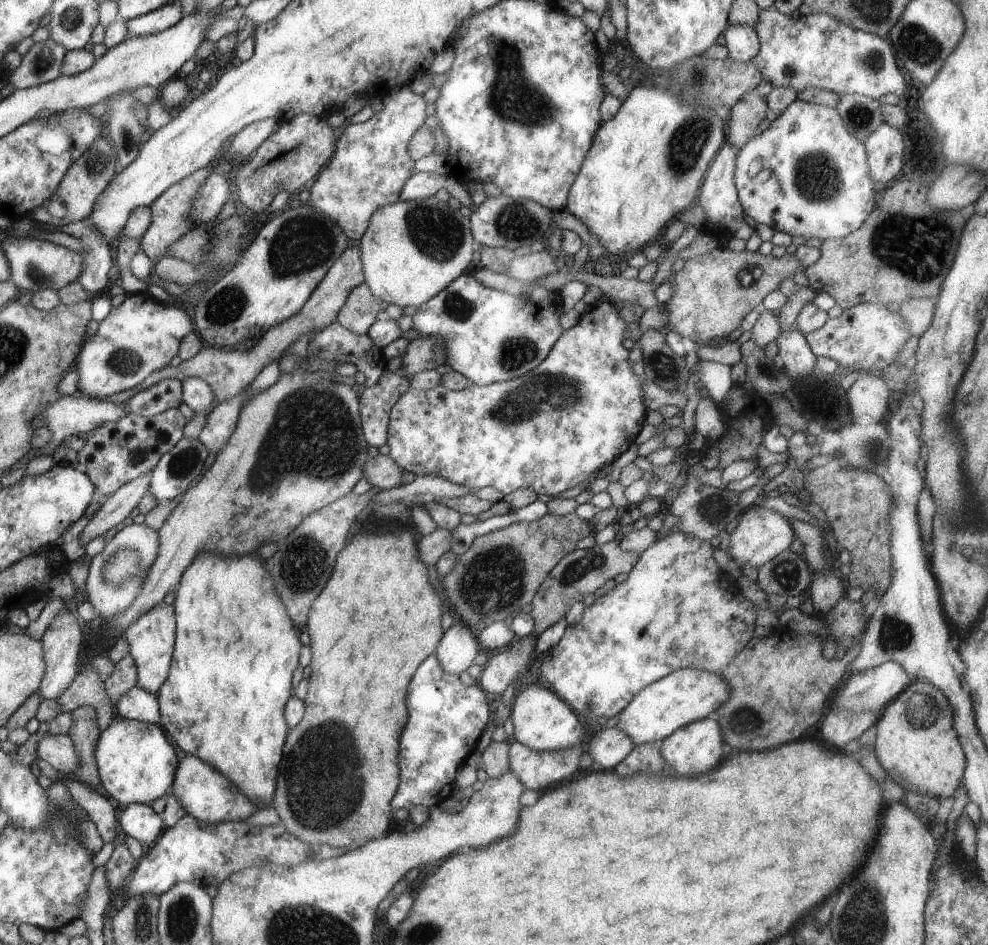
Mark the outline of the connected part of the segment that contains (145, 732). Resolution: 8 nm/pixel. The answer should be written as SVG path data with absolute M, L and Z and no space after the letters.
M119 716L99 735L94 758L103 793L124 807L133 803L151 806L154 800L163 798L168 788L172 788L174 768L178 768L176 750L160 726Z

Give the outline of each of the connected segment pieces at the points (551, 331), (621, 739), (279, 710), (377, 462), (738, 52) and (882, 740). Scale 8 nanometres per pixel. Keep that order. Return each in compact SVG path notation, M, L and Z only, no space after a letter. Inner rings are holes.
M472 272L458 276L449 287L418 308L412 316L412 329L418 331L418 336L434 336L442 340L446 346L446 366L466 376L469 383L490 385L518 379L543 363L565 332L560 324L560 316L565 313L563 301L554 290L541 286L541 279L529 281L530 290L524 296L521 293L509 294L500 289L489 288L473 276Z
M616 727L592 733L587 742L589 758L596 762L602 771L613 771L634 748L630 738Z
M254 552L254 554L246 554L246 556L214 556L214 554L202 554L198 556L198 560L194 560L194 564L185 572L181 586L177 588L176 600L174 600L174 608L177 609L177 647L173 652L173 668L169 674L169 679L156 695L159 703L159 714L162 728L170 733L170 740L174 740L174 745L186 752L186 755L196 756L199 760L205 761L206 764L213 765L214 768L226 776L233 782L234 786L242 792L242 796L246 796L248 800L252 800L254 804L258 804L260 808L270 808L273 806L274 796L277 794L276 776L280 776L280 768L282 762L282 746L288 734L286 722L284 722L284 704L292 698L292 674L298 668L298 660L300 660L300 632L298 628L292 624L288 610L284 606L284 602L280 600L280 596L276 594L274 588L274 580L270 576L270 572L264 568L264 560Z
M370 456L364 464L364 478L380 491L402 487L403 469L391 456Z
M729 25L724 30L724 42L728 49L729 59L738 63L752 61L760 50L758 34L752 26Z
M912 681L883 709L876 726L878 730L873 748L878 762L889 778L904 791L912 790L916 794L946 799L962 786L965 755L953 728L952 708L942 690L927 681ZM914 712L932 715L937 722L928 722L926 727L914 728L910 720Z

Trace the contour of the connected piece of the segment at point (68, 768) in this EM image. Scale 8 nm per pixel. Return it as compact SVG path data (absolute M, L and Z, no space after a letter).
M46 734L38 740L36 758L44 760L57 772L72 774L77 772L81 765L76 746L68 735Z

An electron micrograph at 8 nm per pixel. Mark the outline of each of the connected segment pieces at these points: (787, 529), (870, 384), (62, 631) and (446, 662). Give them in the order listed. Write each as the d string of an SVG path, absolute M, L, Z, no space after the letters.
M758 503L745 509L737 521L738 525L729 535L730 542L726 553L736 561L741 569L744 568L744 565L762 568L764 564L768 564L778 554L790 549L794 538L797 536L786 517L774 512L774 510L760 508Z
M858 374L846 383L847 400L853 418L872 416L880 422L890 412L890 390L878 374Z
M67 607L64 612L60 612L58 616L50 622L50 627L44 632L41 639L42 645L45 650L45 679L41 681L42 699L54 699L57 700L62 692L69 689L72 680L75 680L78 673L78 656L80 656L80 648L82 648L82 642L84 642L84 636L82 636L82 630L76 622L76 618L70 614L70 608Z
M460 619L446 630L445 638L435 653L445 672L459 676L473 664L476 655L482 651L475 634Z

